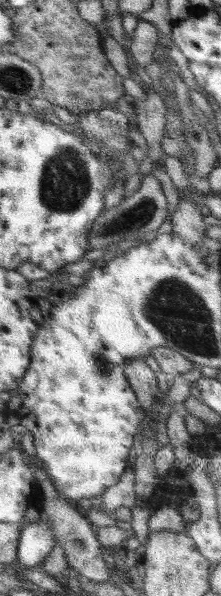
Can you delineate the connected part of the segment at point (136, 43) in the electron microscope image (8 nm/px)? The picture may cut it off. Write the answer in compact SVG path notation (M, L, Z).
M138 20L138 24L131 35L131 54L134 60L145 69L155 60L156 46L160 41L157 28L147 20Z

